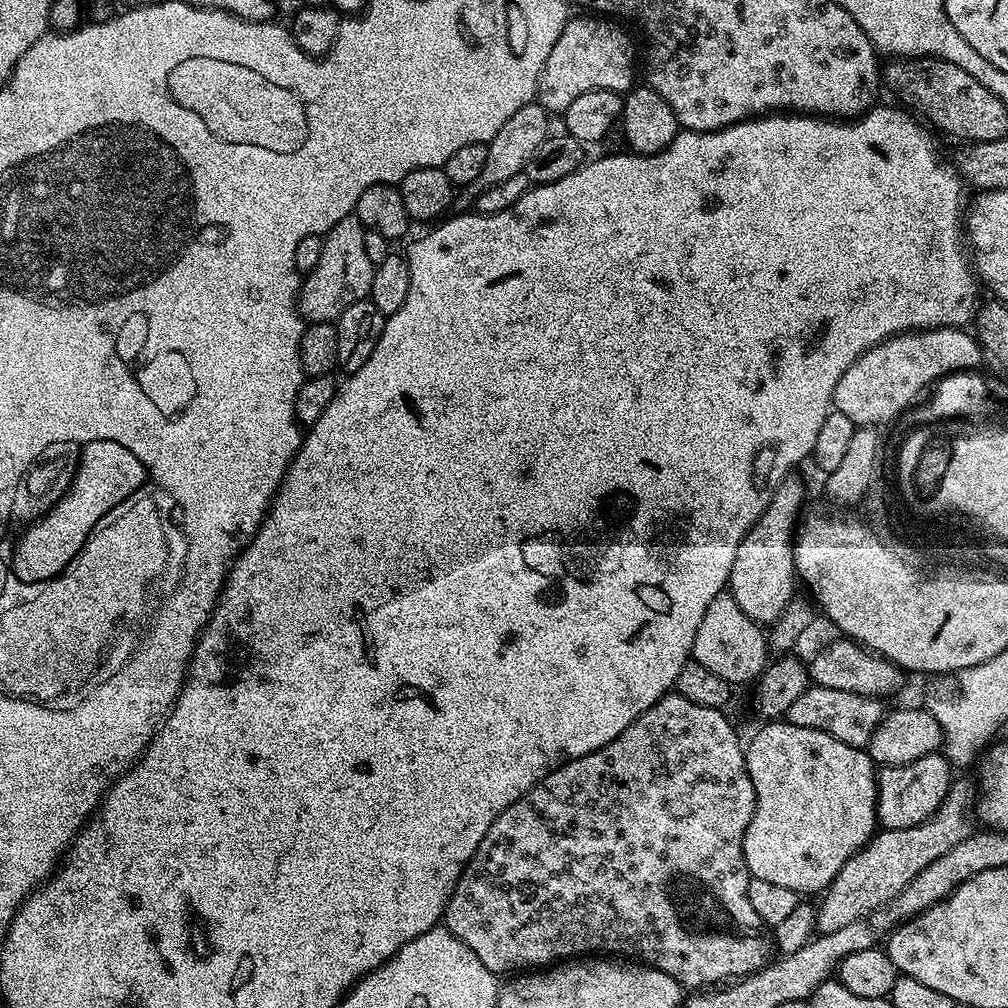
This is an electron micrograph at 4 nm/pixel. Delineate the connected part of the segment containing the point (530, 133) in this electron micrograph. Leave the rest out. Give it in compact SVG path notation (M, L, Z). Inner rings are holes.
M535 102L522 106L522 110L517 110L502 125L502 130L498 130L498 134L494 134L494 138L488 141L486 163L482 165L482 174L478 174L474 182L463 185L453 195L451 211L456 214L467 213L475 205L478 197L486 190L490 190L490 186L498 186L498 182L506 182L506 178L514 178L514 174L525 171L534 154L538 154L538 146L542 146L542 142L550 135L548 120L550 113Z

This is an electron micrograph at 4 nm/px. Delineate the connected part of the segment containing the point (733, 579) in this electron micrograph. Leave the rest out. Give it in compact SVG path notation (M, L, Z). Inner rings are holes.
M795 478L784 480L778 486L772 501L766 506L766 510L758 518L758 522L742 538L738 546L738 554L734 558L734 566L730 570L727 591L742 606L746 615L761 626L771 626L786 610L786 606L794 599L795 588L798 588L798 577L796 575L796 563L794 562L794 537L798 531L798 521L801 519L800 507L804 504L804 488Z

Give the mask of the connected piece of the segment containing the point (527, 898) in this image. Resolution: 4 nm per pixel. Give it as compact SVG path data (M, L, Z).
M669 694L650 706L650 710L634 718L634 722L630 722L630 726L626 726L626 730L622 730L614 742L582 758L574 758L546 774L546 778L542 778L527 794L518 798L518 802L494 818L490 830L486 830L486 838L478 842L478 850L474 850L470 862L464 867L464 873L458 878L458 886L444 911L443 927L470 946L486 970L497 974L540 970L585 954L639 958L649 968L670 974L670 978L688 990L720 986L760 971L773 955L774 940L771 935L764 936L765 925L758 914L754 914L754 906L750 906L748 897L750 873L744 857L744 835L750 826L750 818L754 818L756 795L754 782L750 782L748 773L745 745L742 740L740 744L731 722L724 715L721 709L698 706L698 702L690 702L690 698Z

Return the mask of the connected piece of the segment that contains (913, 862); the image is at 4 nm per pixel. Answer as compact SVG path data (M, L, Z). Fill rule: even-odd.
M960 778L953 779L952 789L946 794L939 810L926 822L918 826L910 826L906 830L890 830L889 828L877 831L868 841L865 848L855 852L838 870L823 893L824 901L816 908L816 927L820 932L833 932L842 930L842 926L850 926L850 922L858 922L862 917L869 916L874 910L886 906L930 862L935 862L946 854L946 850L958 846L967 836L974 831L974 816L970 809L974 804L974 788ZM969 808L969 810L968 810ZM969 812L969 813L968 813Z

